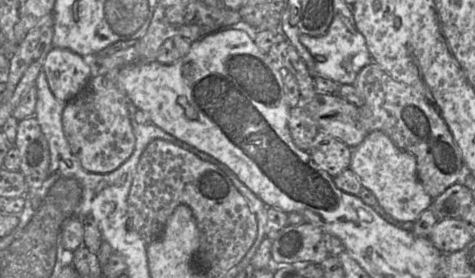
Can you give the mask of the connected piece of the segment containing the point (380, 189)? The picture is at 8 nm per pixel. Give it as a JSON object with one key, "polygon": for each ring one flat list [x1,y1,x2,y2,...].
{"polygon":[[370,132,358,146,352,148,349,169,359,177,363,186,375,195,380,207,398,221,414,222,431,206,433,198,426,193,418,179,415,157,400,150,390,137,383,132]]}

